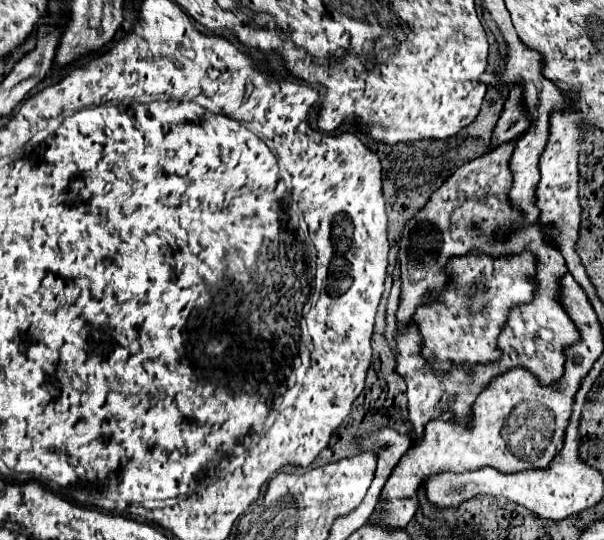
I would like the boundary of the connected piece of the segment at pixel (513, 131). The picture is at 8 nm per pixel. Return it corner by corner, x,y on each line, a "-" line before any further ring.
520,89
510,91
510,95
504,103
502,115
496,123
496,129
494,129
494,135
490,141
490,149
496,149
496,147
516,139
516,135
520,135
528,129
528,117
524,115
524,109
520,107
518,95
520,95

